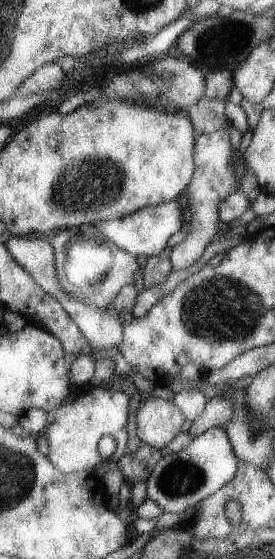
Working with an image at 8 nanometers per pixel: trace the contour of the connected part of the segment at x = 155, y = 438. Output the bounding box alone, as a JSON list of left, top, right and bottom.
[136,397,186,451]

